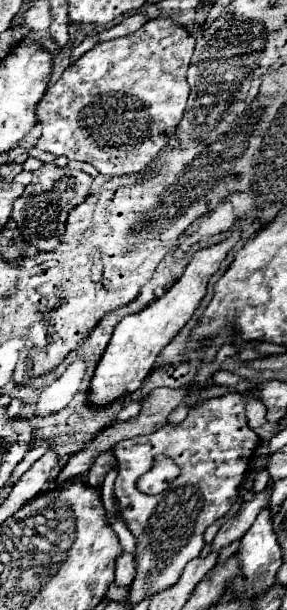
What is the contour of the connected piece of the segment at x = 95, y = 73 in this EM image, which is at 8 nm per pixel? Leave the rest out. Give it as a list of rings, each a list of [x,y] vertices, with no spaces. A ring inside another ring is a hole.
[[[158,18],[148,20],[140,30],[128,36],[96,44],[80,60],[66,68],[60,80],[52,84],[40,100],[36,110],[42,124],[38,148],[56,156],[68,156],[70,160],[88,162],[100,174],[108,176],[140,172],[168,144],[184,114],[190,94],[186,70],[190,66],[194,42],[196,40],[176,20]]]

